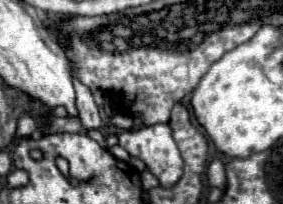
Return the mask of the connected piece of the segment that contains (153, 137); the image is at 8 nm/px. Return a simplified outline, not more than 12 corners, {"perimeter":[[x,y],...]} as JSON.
{"perimeter":[[127,116],[109,122],[119,146],[147,164],[163,188],[183,174],[169,124],[129,130]]}

